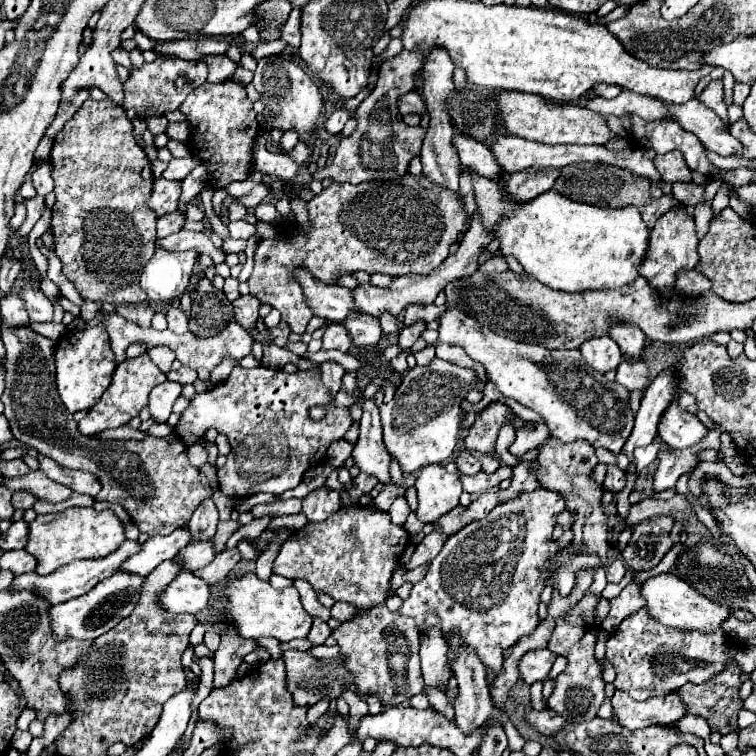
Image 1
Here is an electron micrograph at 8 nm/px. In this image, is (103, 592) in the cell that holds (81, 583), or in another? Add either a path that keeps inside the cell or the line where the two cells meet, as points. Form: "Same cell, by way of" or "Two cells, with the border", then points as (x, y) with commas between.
Two cells, with the border (51, 606), (66, 603), (71, 599), (86, 595), (97, 583), (103, 582), (103, 579), (108, 579), (111, 575), (118, 572)

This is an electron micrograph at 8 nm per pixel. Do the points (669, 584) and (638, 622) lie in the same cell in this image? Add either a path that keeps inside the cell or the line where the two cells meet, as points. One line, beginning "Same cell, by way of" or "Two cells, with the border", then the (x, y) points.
Two cells, with the border (646, 608), (652, 615), (652, 618), (655, 618), (664, 626), (687, 631), (700, 631), (702, 634), (711, 634), (721, 629)

